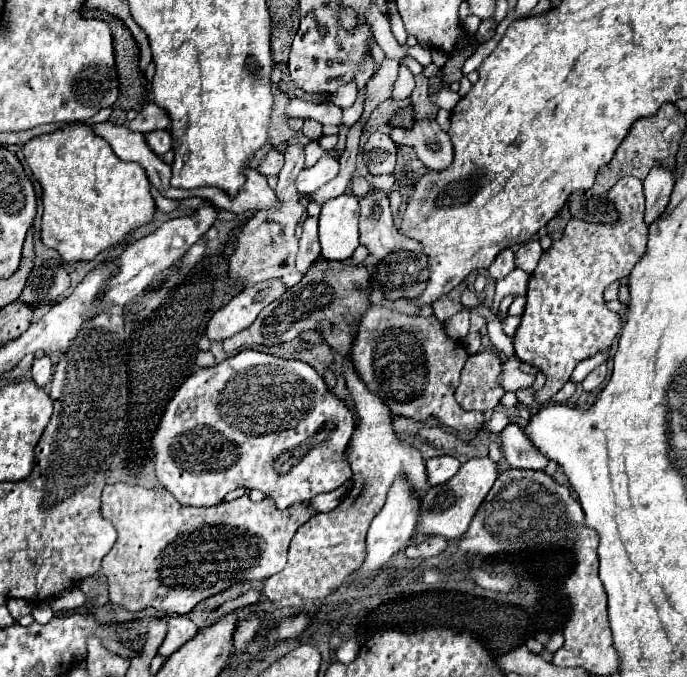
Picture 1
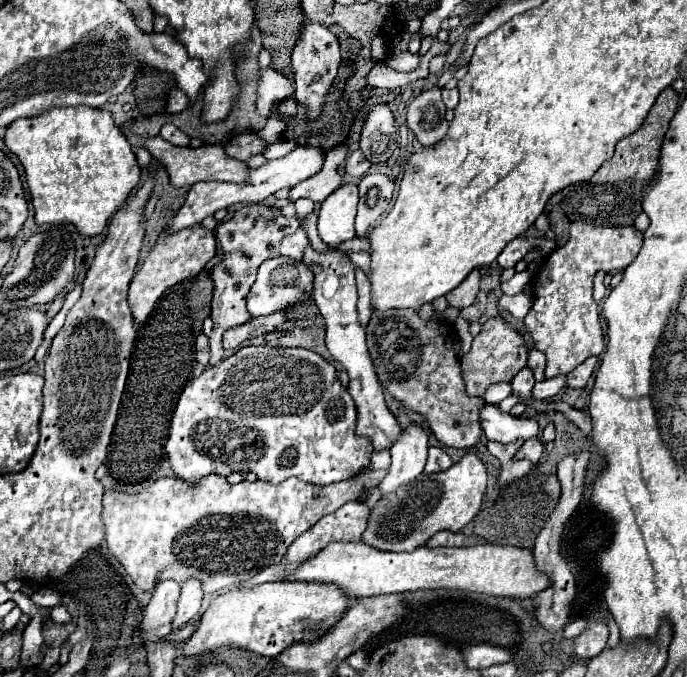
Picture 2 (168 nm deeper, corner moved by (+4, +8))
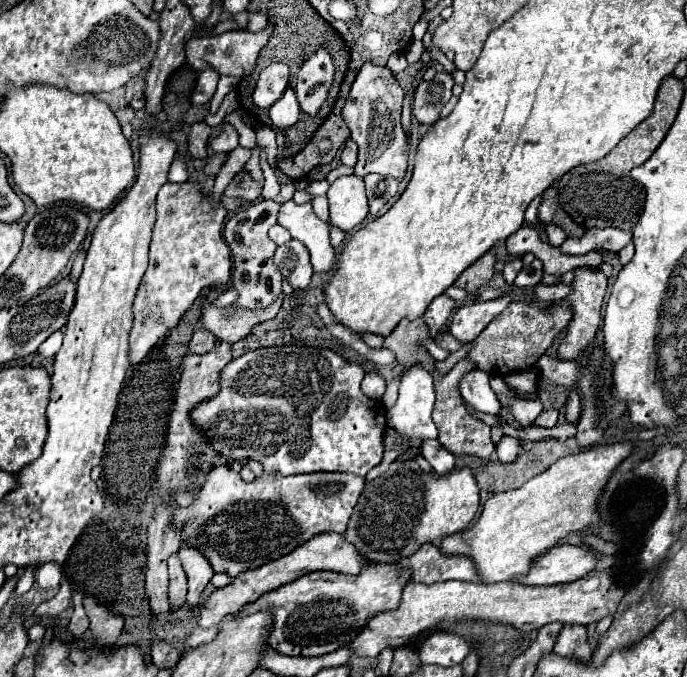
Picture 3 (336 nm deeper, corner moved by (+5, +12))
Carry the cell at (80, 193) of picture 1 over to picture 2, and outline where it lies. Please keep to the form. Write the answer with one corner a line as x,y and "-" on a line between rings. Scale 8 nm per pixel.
50,108
34,118
18,118
14,120
14,124
8,126
4,142
24,166
32,206
36,212
36,224
40,226
72,224
80,236
98,236
108,226
112,214
116,214
122,208
130,192
140,182
142,170
136,162
130,142
122,136
120,128
114,126
110,112
102,108

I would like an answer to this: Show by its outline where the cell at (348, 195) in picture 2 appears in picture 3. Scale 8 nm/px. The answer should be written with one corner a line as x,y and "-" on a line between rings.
357,176
337,178
327,190
327,198
331,224
341,228
343,232
351,232
369,214
365,182

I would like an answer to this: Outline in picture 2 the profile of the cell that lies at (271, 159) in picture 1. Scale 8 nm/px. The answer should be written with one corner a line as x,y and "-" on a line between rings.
242,134
238,138
234,138
228,146
226,146
226,152
236,158
236,160
242,160
242,162
248,162
252,156
256,154
264,154
268,148
266,140
262,140
258,134

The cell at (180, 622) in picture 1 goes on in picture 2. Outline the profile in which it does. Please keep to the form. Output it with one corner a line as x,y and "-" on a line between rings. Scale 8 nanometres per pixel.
190,580
182,586
180,598
178,598
178,608
176,608
176,616
172,622
172,630
182,628
184,624
188,624
200,610
202,606
202,588
196,580

